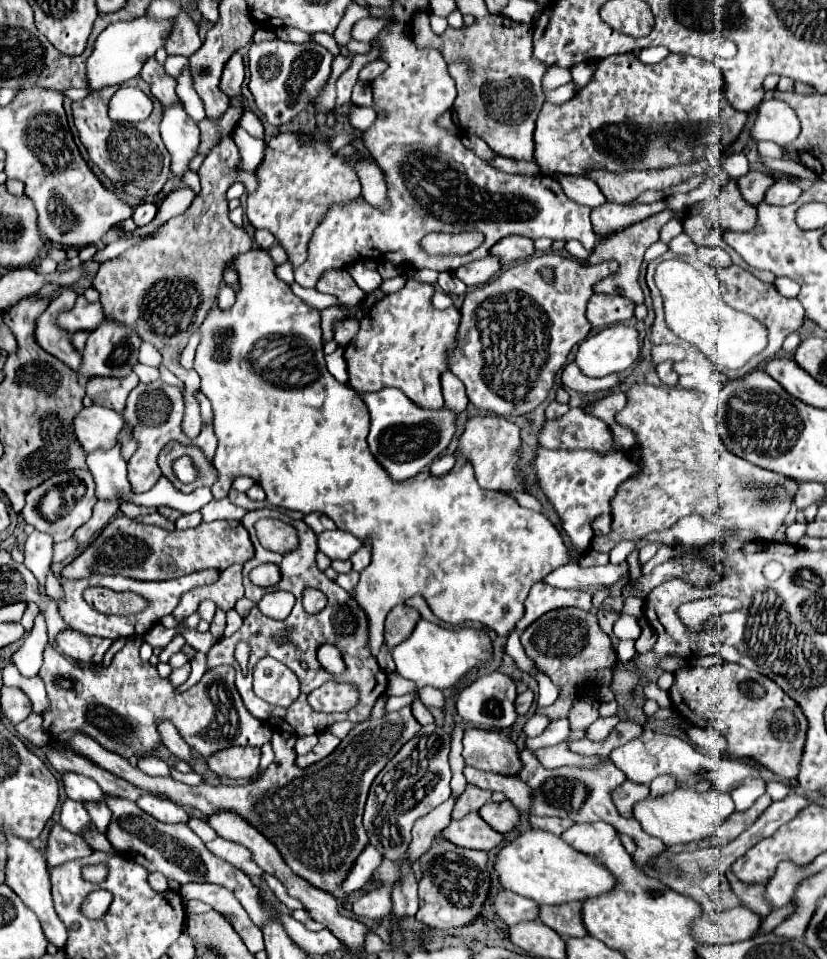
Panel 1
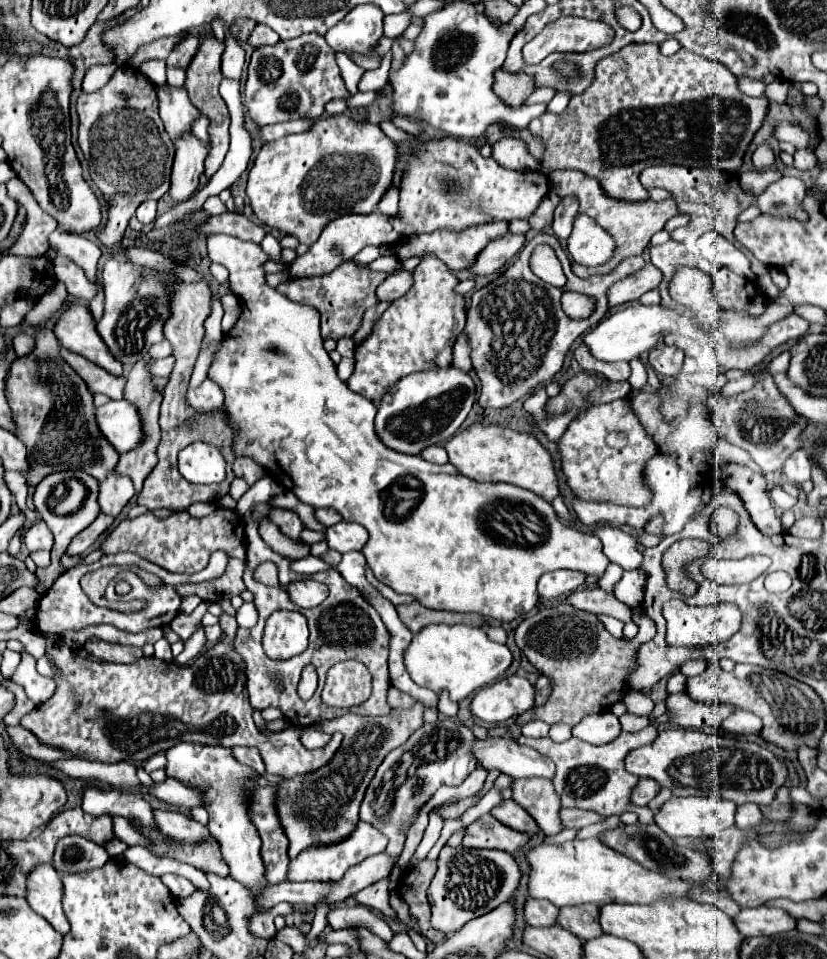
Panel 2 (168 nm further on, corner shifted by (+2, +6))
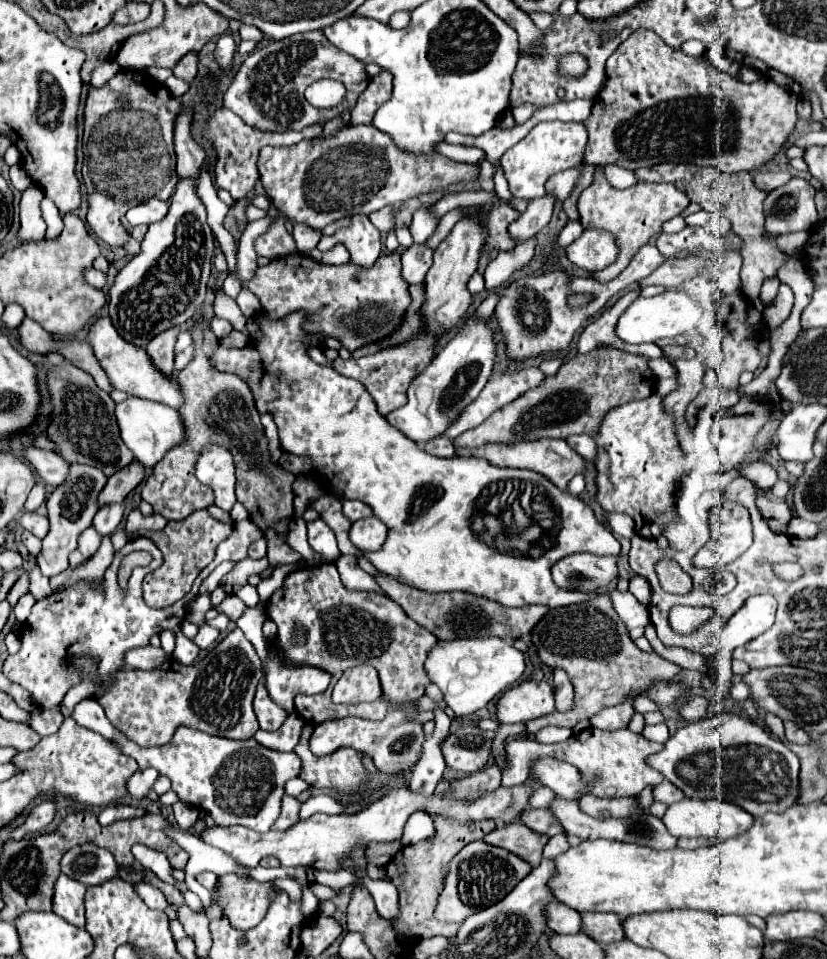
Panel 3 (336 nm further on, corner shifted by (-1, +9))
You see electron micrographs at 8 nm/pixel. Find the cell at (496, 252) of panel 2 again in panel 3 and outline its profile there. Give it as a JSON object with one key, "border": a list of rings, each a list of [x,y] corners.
{"border":[[[546,192],[542,198],[534,198],[524,214],[510,226],[510,234],[518,238],[518,242],[526,242],[530,236],[538,234],[552,218],[556,196]]]}

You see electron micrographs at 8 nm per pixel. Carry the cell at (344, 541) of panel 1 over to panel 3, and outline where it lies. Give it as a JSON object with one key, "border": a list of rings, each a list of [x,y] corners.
{"border":[[[370,516],[352,524],[350,540],[360,550],[380,550],[386,542],[386,526],[382,520]]]}

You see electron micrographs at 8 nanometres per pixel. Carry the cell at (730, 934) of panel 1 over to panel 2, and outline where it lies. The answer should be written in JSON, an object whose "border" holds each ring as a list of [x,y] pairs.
{"border":[[[751,907],[741,909],[737,917],[733,917],[735,927],[739,927],[739,933],[745,937],[753,935],[775,935],[789,929],[795,929],[795,919],[785,913],[783,909],[775,907]]]}

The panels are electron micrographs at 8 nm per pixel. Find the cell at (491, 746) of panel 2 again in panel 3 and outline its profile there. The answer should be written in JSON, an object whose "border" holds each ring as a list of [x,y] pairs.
{"border":[[[542,758],[534,762],[530,774],[536,774],[548,788],[556,792],[556,796],[564,800],[580,800],[586,792],[590,792],[590,786],[584,782],[578,768],[568,762]]]}

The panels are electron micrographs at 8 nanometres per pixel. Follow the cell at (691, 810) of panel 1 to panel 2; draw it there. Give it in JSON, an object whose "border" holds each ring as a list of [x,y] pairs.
{"border":[[[671,797],[655,813],[655,823],[669,837],[715,837],[735,821],[735,803],[721,797]]]}

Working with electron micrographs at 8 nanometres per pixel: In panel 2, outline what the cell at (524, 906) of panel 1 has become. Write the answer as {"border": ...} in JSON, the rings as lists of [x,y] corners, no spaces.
{"border":[[[529,897],[523,905],[525,909],[525,923],[533,925],[533,927],[547,927],[547,925],[555,925],[557,919],[557,907],[549,901],[543,899],[533,899]]]}

